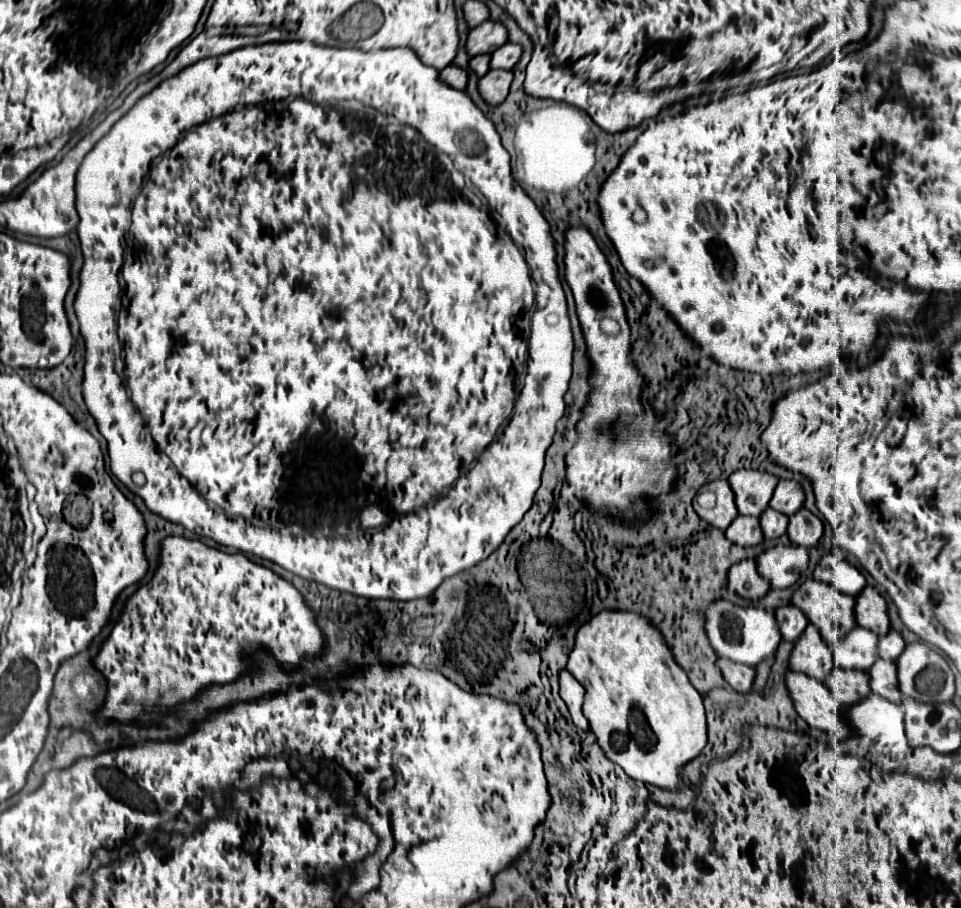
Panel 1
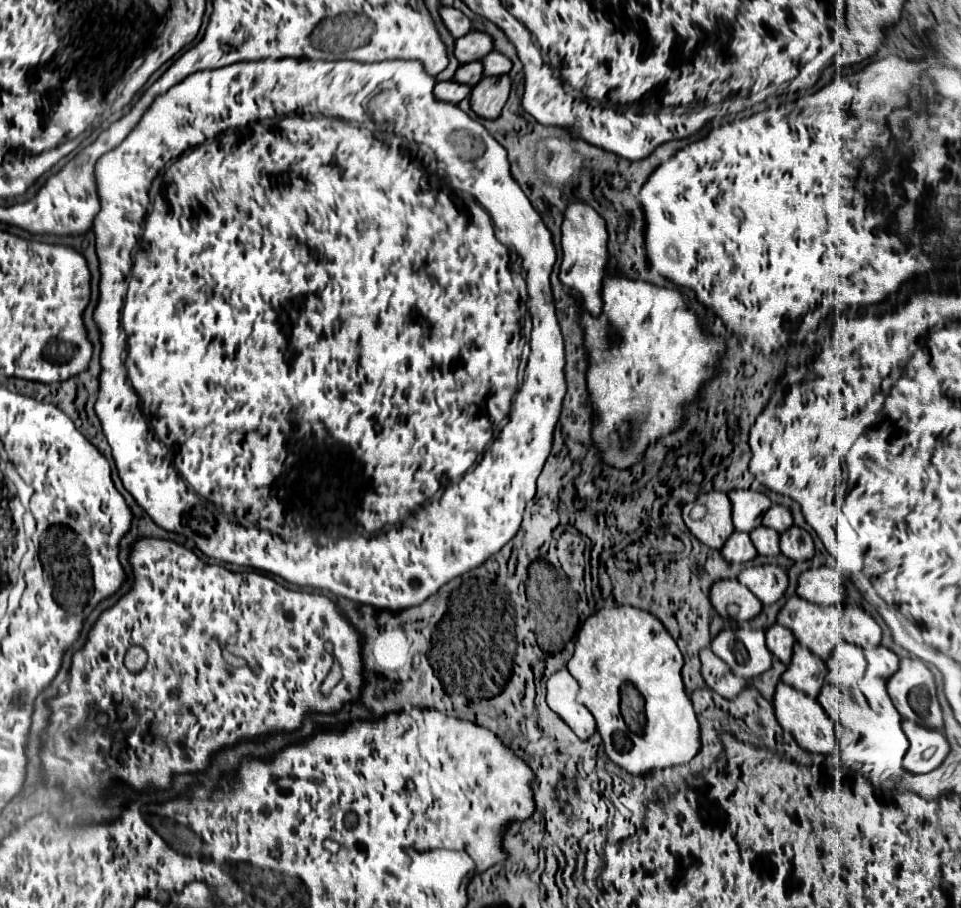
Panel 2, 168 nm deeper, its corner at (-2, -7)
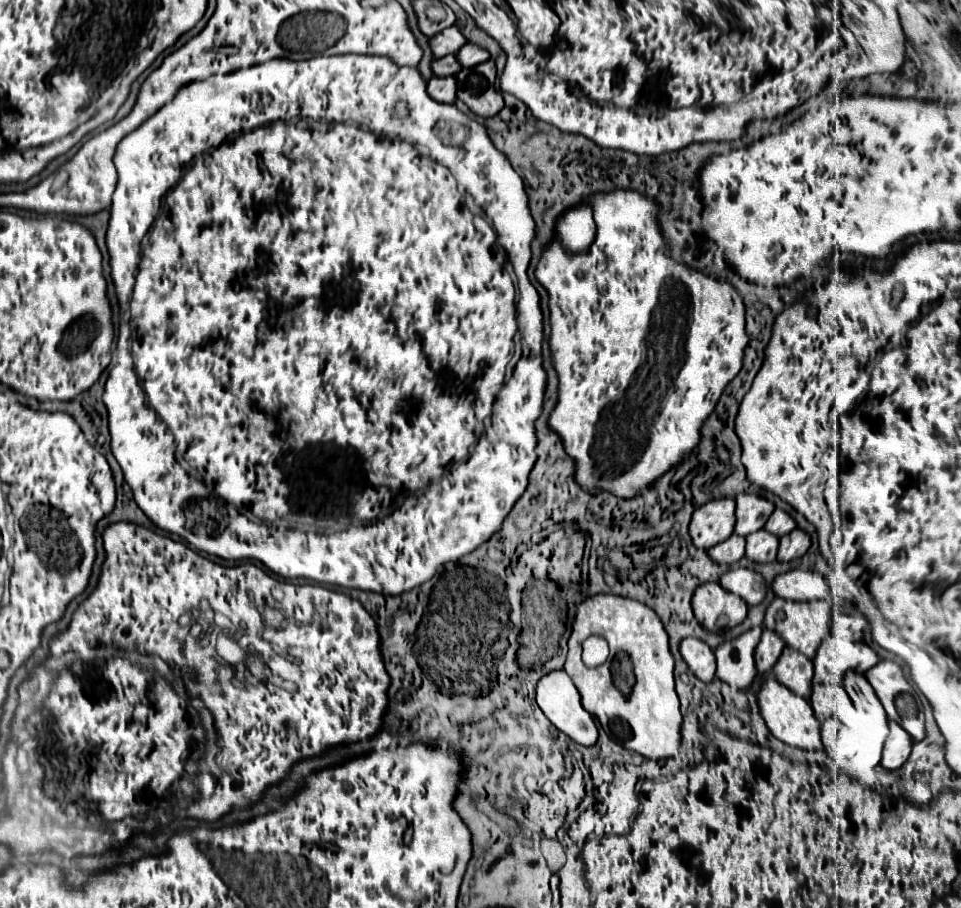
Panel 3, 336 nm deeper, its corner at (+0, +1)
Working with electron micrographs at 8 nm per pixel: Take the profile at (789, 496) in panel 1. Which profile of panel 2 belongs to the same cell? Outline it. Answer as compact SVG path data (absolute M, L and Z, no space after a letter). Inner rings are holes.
M771 506L763 518L763 526L773 528L781 534L793 526L793 516L785 506Z

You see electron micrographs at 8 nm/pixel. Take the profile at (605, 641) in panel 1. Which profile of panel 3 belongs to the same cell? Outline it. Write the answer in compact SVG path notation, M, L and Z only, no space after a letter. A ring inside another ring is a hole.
M597 594L579 604L569 638L565 672L577 686L583 708L595 714L603 726L607 726L607 734L623 748L633 750L649 760L673 758L681 746L683 714L679 710L679 698L673 682L673 662L675 660L669 650L669 638L663 630L663 622L649 606L615 594ZM587 636L603 636L611 648L609 660L597 668L587 668L581 660L581 644ZM617 652L625 652L635 668L637 682L631 698L621 696L611 680L609 666Z

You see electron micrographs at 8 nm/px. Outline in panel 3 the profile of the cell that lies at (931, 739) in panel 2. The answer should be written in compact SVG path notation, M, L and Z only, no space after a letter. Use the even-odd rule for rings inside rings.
M889 722L889 726L891 726L891 734L883 748L881 766L887 770L897 770L899 766L903 766L903 762L907 762L907 754L911 754L911 746L915 742L907 734L907 730L903 730L903 726L899 726L897 722Z

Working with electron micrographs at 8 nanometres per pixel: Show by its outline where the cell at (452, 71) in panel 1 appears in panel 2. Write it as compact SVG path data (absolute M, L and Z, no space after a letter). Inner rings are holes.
M437 82L435 84L435 98L441 100L441 102L451 102L451 104L459 104L463 98L469 96L471 92L471 86L465 86L465 84L459 84L459 82Z

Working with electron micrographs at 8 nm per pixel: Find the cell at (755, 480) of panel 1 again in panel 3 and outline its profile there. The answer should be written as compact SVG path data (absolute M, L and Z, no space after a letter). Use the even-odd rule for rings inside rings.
M737 494L737 524L735 532L747 536L755 530L761 530L769 518L767 512L773 512L773 502L757 494ZM761 512L761 514L759 514ZM765 512L765 514L763 514Z

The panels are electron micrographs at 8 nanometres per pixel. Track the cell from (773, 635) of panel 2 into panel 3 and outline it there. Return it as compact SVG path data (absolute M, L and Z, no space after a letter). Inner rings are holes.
M765 628L763 636L761 636L761 642L755 648L755 664L757 664L759 674L769 672L775 666L783 648L785 648L785 642L779 638L779 634L775 634L775 630Z

